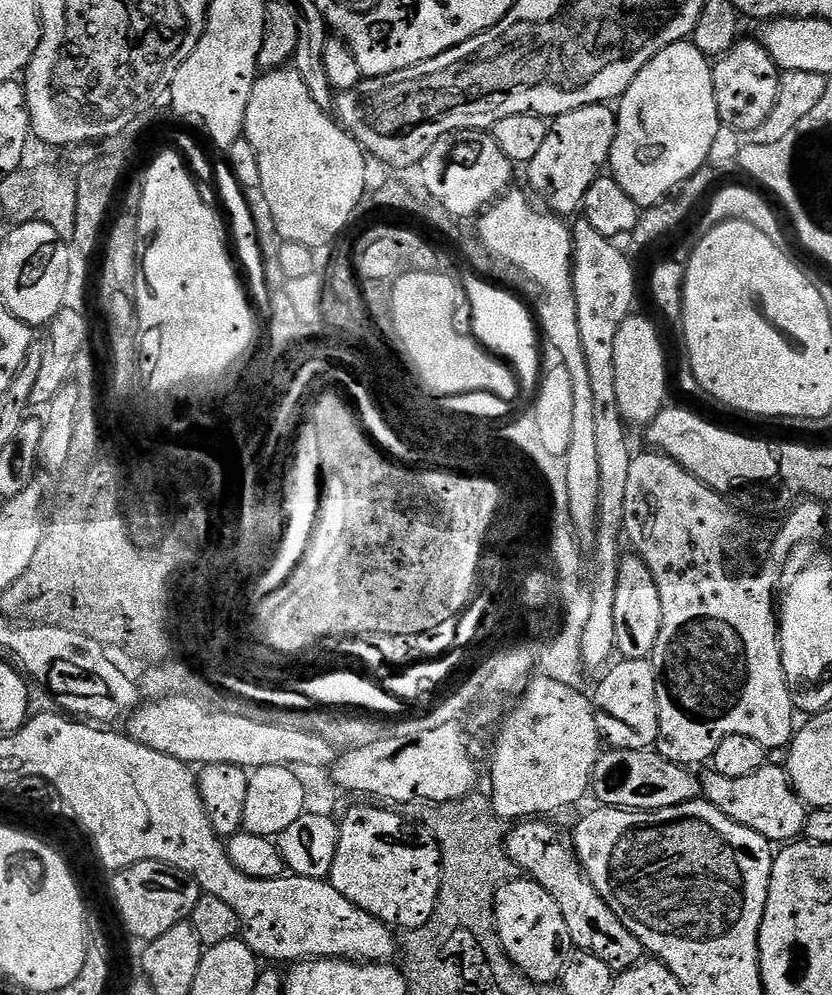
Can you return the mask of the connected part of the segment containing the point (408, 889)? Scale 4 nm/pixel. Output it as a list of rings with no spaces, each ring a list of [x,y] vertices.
[[[387,807],[352,808],[339,821],[340,837],[338,850],[334,854],[334,866],[330,882],[338,894],[350,898],[354,906],[366,910],[383,924],[396,930],[421,927],[430,921],[440,899],[441,861],[440,847],[427,827],[415,828],[407,824],[396,812],[387,812]]]

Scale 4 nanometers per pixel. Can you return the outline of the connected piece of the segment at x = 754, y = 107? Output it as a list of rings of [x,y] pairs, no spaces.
[[[737,39],[736,45],[712,64],[712,81],[721,125],[741,134],[751,134],[770,118],[770,110],[774,110],[781,71],[759,39],[744,39]]]

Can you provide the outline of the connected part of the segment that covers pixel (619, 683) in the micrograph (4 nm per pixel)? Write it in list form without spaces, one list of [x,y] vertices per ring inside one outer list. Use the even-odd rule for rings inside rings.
[[[617,659],[617,664],[605,674],[596,688],[596,693],[591,693],[592,708],[596,711],[596,725],[601,737],[608,740],[613,749],[619,750],[648,750],[660,739],[660,727],[658,726],[658,698],[656,697],[656,679],[654,678],[654,666],[651,659],[625,660]]]

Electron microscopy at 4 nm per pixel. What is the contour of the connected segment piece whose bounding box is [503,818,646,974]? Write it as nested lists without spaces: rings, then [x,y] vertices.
[[[529,818],[515,825],[503,842],[509,859],[521,873],[542,885],[554,902],[558,902],[558,910],[562,910],[562,918],[566,918],[566,930],[570,930],[573,949],[602,958],[602,962],[606,962],[606,966],[610,966],[616,974],[635,968],[646,956],[642,942],[638,942],[638,938],[634,938],[634,934],[618,922],[618,914],[614,914],[614,910],[610,910],[608,903],[594,890],[581,869],[577,853],[569,845],[568,849],[560,844],[555,830],[544,823],[548,822]]]

